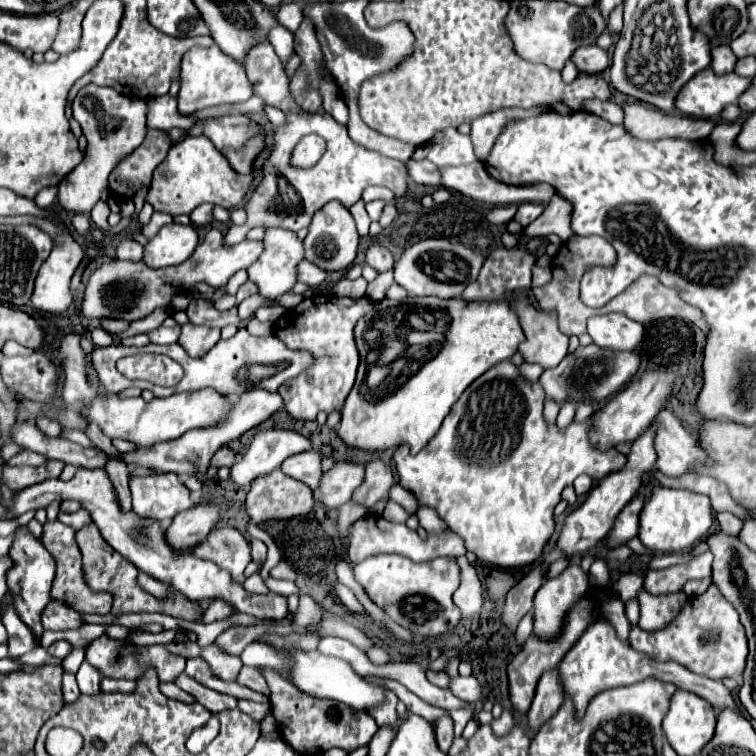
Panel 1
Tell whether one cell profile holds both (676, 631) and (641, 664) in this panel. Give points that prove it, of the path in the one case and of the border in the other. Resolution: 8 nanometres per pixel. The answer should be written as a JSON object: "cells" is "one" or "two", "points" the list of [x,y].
{"cells":"two","points":[[629,642],[634,649],[650,655],[656,661],[672,660],[680,663],[680,665],[689,669],[692,673],[715,680],[723,680]]}

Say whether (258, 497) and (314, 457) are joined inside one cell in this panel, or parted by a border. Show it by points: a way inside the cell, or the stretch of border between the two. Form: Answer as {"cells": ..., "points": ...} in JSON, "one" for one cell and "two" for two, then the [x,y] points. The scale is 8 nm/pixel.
{"cells":"two","points":[[279,470],[302,483],[306,483],[313,490]]}

